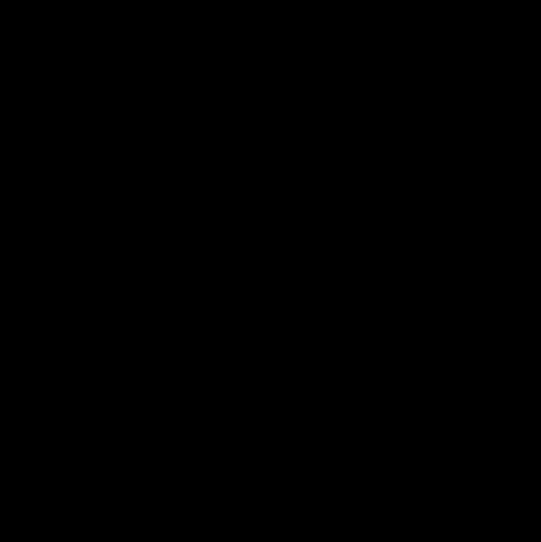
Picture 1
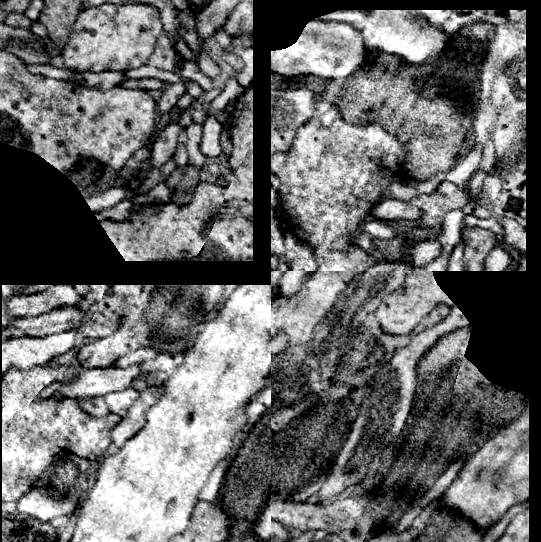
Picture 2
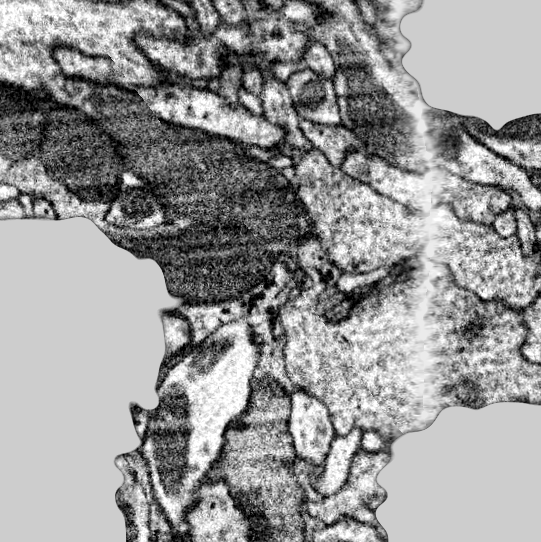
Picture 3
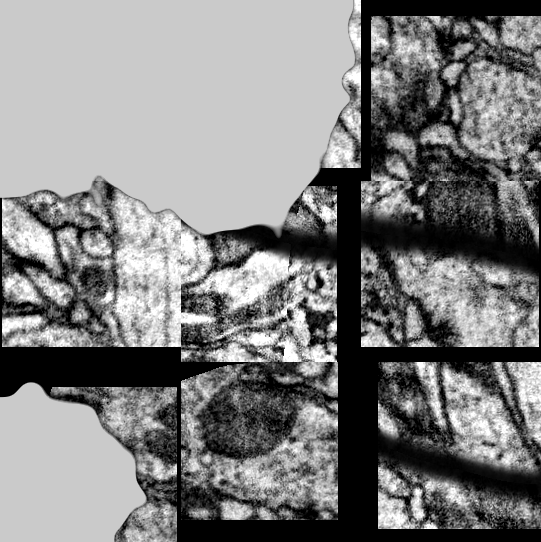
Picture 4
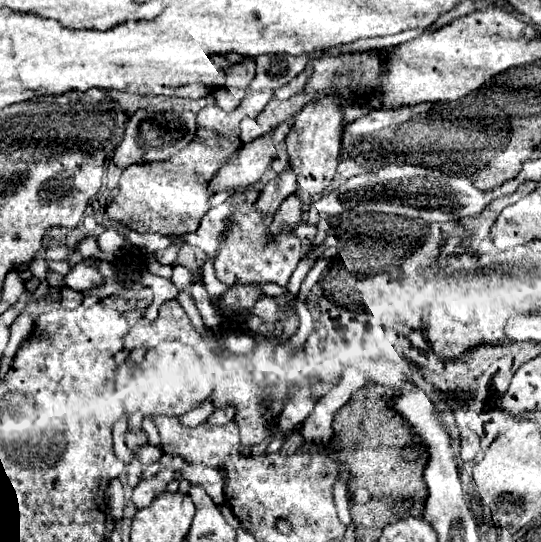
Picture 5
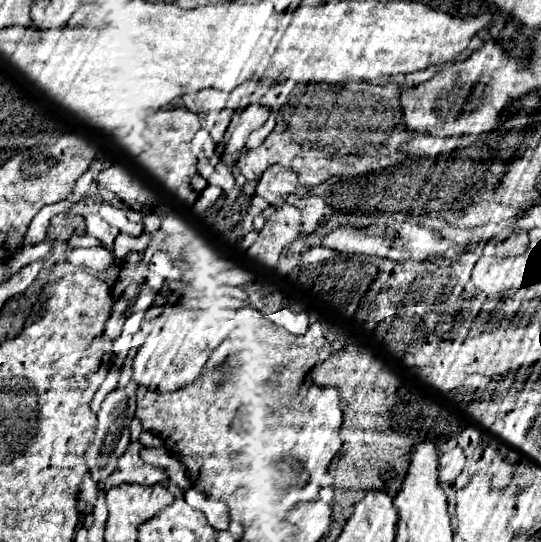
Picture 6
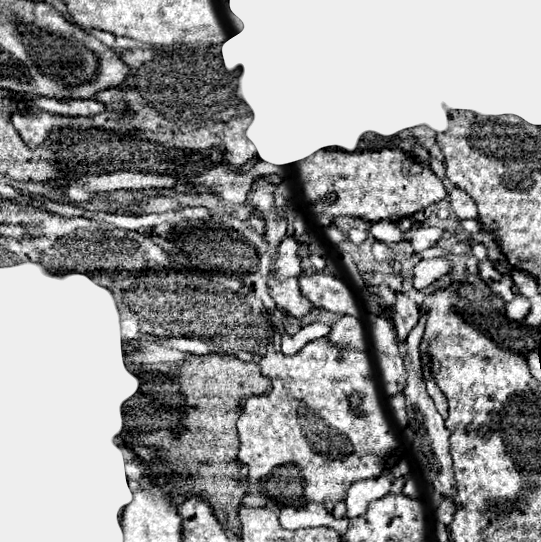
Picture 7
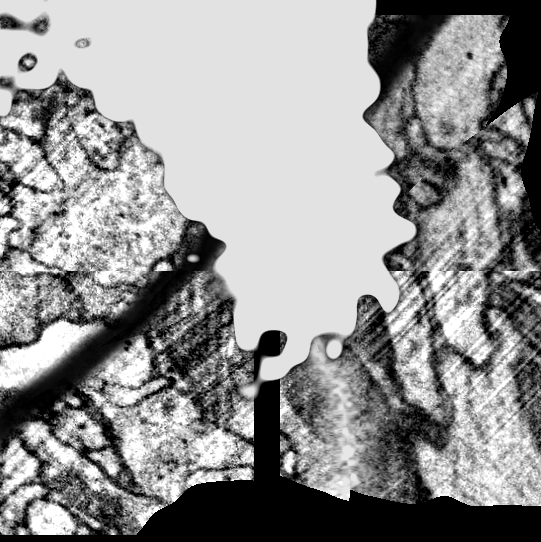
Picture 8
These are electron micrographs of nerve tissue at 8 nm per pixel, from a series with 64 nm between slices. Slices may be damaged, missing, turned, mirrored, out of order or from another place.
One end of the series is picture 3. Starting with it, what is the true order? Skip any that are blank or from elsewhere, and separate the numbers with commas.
3, 8, 4, 5, 2, 6, 7

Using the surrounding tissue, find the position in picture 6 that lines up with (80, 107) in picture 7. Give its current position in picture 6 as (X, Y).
(452, 144)

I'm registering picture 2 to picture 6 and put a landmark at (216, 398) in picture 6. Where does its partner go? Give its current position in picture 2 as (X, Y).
(367, 268)

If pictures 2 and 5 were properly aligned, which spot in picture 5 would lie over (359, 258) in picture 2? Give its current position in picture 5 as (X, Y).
(233, 430)

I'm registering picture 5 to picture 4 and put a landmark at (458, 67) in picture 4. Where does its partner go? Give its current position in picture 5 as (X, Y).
(207, 277)

